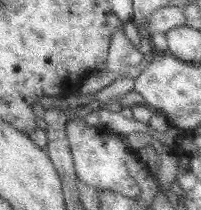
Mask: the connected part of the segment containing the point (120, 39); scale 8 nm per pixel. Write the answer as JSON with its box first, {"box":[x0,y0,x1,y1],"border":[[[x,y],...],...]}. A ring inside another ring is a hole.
{"box":[106,29,143,78],"border":[[[117,29],[111,37],[108,58],[106,61],[107,70],[115,73],[117,78],[123,78],[123,67],[125,65],[139,65],[143,61],[143,53],[139,53],[133,43],[125,37],[125,29]]]}

